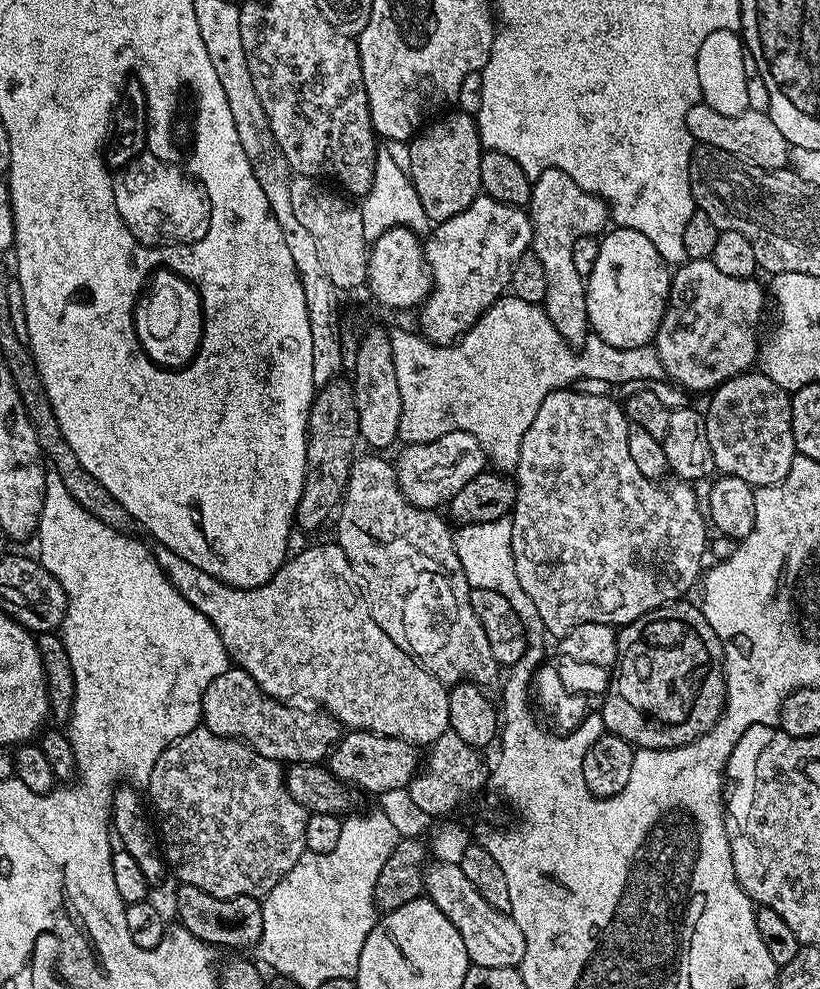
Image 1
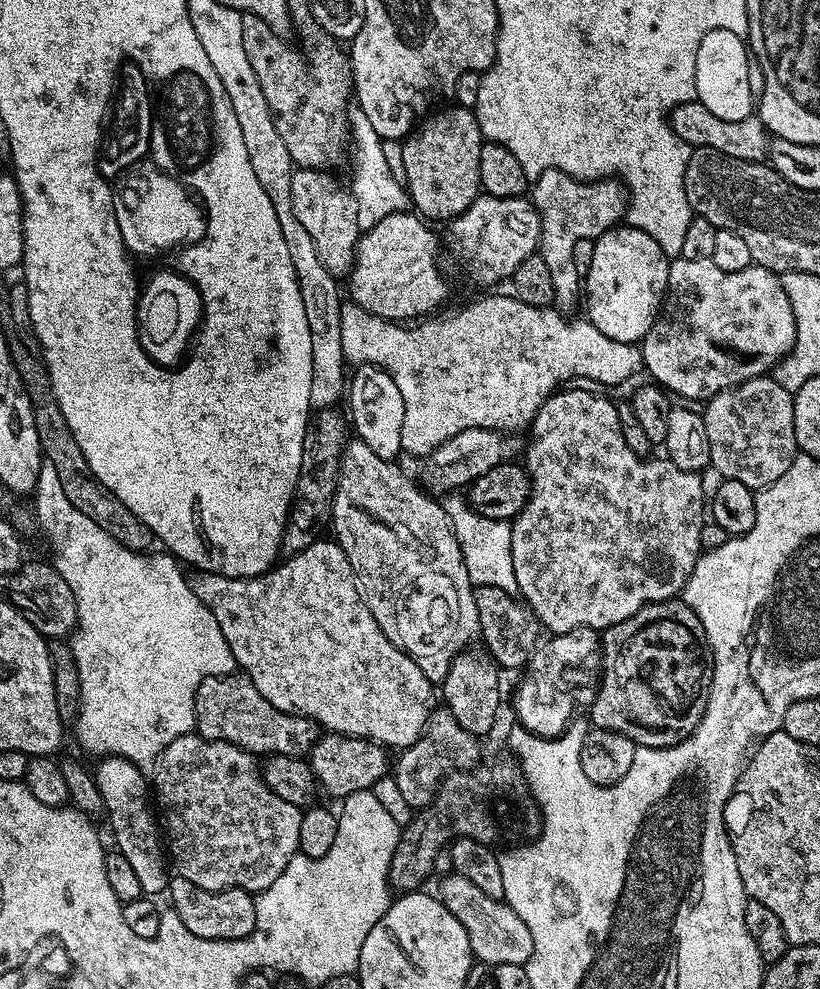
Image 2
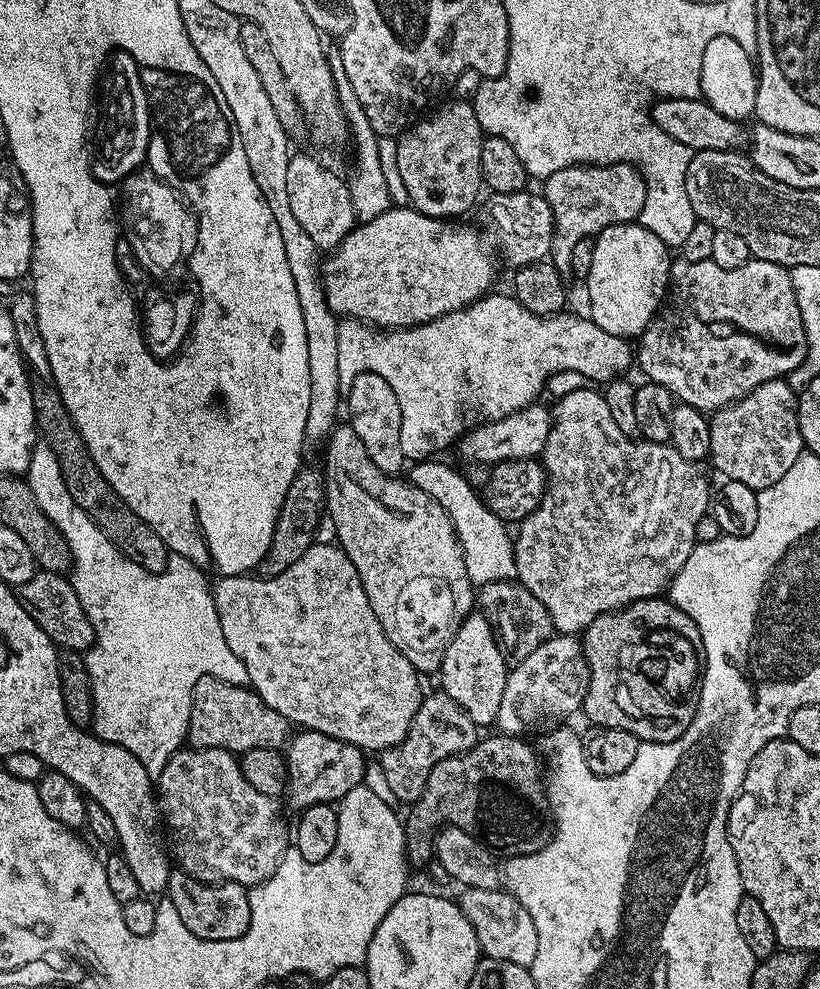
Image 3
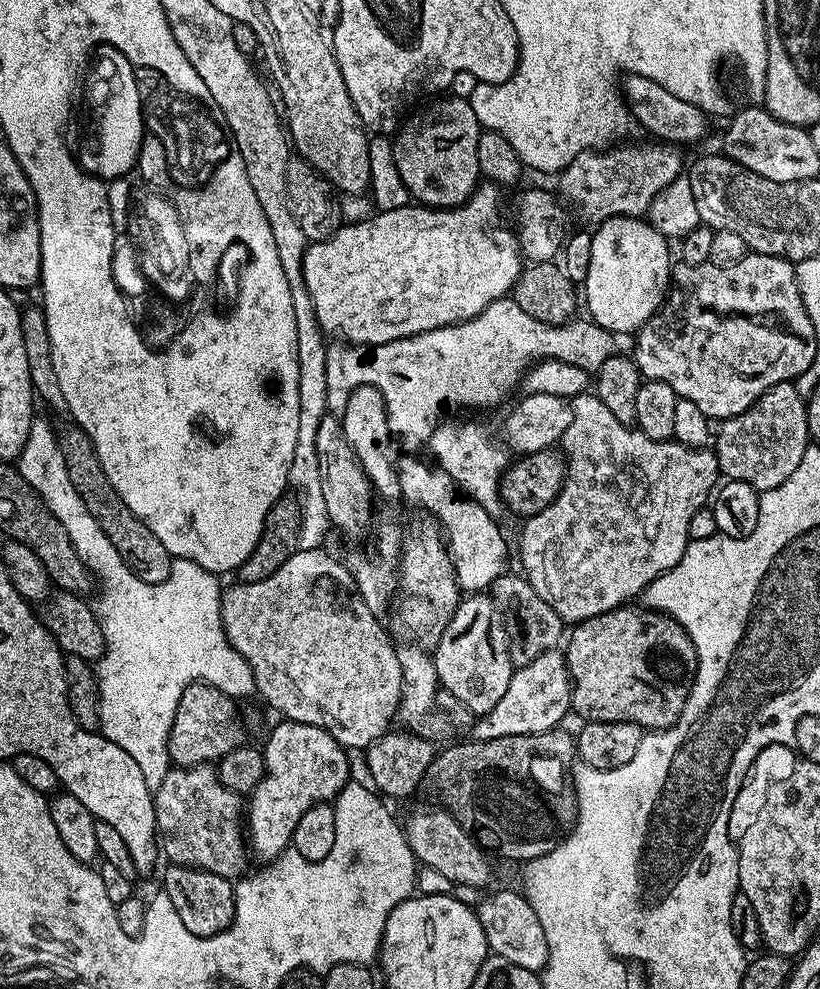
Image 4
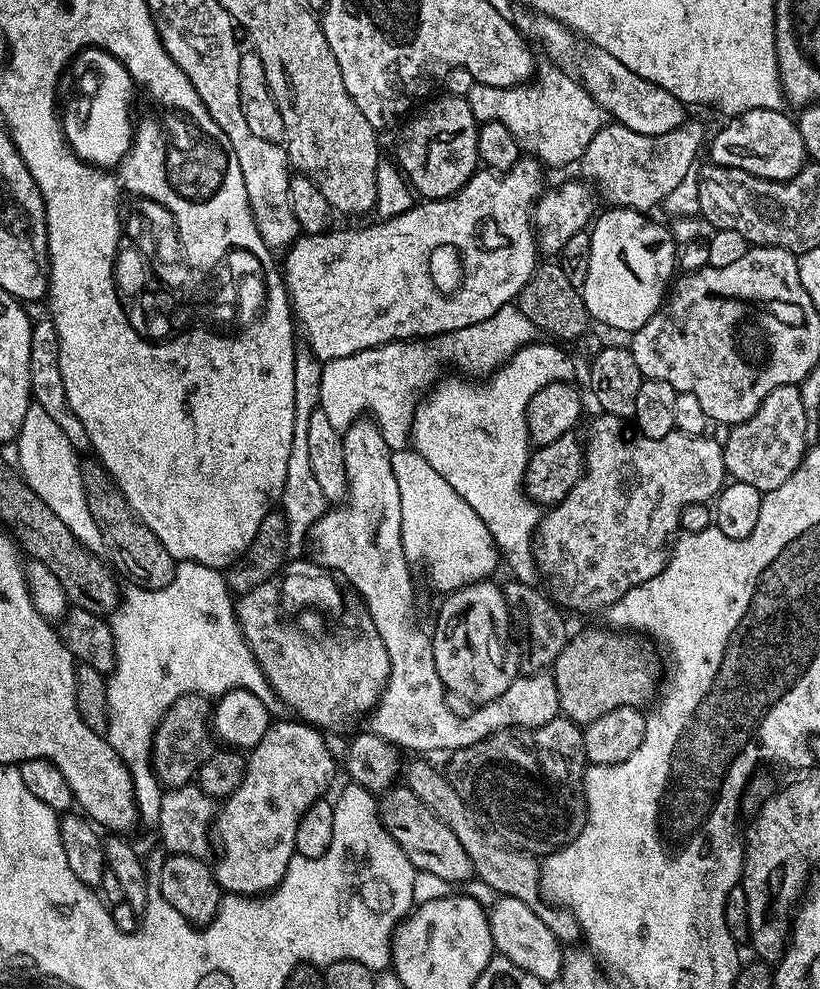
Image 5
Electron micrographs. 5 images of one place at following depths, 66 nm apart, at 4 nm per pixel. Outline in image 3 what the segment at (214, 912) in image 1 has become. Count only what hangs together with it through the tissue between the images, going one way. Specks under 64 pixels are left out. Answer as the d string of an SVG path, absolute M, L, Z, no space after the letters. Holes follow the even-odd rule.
M174 870L168 879L166 899L178 910L178 918L182 918L182 926L203 940L224 940L238 938L244 934L251 924L249 889L238 882L229 880L214 884L205 884L195 880L190 874Z

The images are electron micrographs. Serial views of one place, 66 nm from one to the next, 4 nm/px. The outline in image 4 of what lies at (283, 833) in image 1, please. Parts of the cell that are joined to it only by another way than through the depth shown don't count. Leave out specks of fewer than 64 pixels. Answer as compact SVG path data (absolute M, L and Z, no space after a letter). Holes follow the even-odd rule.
M199 764L193 768L169 767L159 777L154 788L156 802L156 831L162 841L162 852L169 856L172 864L180 864L184 868L201 868L219 876L240 878L245 875L250 852L246 847L246 832L242 827L242 796L232 792L218 778L215 767Z

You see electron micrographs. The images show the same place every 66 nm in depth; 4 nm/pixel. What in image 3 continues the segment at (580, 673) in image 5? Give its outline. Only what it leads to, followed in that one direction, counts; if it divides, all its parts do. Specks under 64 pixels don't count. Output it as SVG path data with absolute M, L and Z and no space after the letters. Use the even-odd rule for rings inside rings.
M653 598L650 600L636 600L633 604L614 612L608 612L604 616L594 618L590 626L582 633L582 643L585 658L588 660L590 670L588 688L584 694L582 715L589 721L589 725L597 728L621 728L630 734L634 734L637 740L649 744L665 744L674 738L678 738L690 726L694 718L696 708L700 704L700 690L702 687L702 673L704 670L704 643L702 634L698 634L698 626L678 606L674 606L667 598Z

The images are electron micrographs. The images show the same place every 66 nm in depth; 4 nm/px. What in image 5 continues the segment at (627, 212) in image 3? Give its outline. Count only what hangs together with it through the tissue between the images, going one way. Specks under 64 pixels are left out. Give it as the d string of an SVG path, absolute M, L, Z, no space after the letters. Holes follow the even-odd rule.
M692 119L678 130L670 130L670 134L653 136L638 134L626 126L608 122L584 145L584 153L578 161L579 175L594 185L599 199L603 203L605 200L605 205L648 214L653 211L651 208L658 207L663 200L665 203L672 192L678 190L678 186L685 184L696 155L699 152L701 155L705 144L703 126Z

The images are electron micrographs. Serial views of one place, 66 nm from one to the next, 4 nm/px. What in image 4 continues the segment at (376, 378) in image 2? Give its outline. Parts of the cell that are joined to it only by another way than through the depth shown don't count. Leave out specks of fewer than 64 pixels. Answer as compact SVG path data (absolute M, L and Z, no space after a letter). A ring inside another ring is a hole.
M369 384L358 386L346 403L346 408L342 415L346 442L356 451L358 462L363 466L364 472L368 476L368 481L373 489L384 500L401 499L400 483L398 482L398 447L396 441L392 439L390 426L387 424L387 408L383 402L383 396L379 390Z

